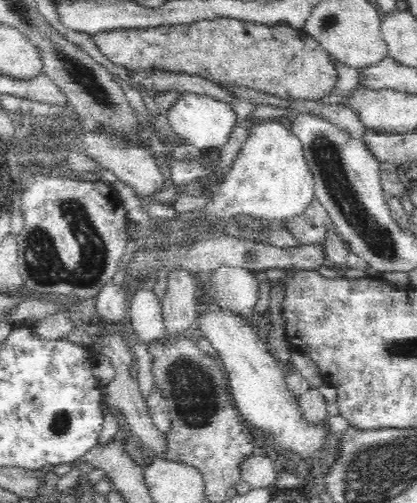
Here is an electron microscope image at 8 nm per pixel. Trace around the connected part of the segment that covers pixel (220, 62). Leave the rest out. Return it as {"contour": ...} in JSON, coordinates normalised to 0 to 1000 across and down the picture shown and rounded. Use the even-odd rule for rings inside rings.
{"contour":[[[556,36],[484,40],[369,56],[312,56],[240,64],[223,74],[237,101],[276,129],[309,137],[400,137],[480,149],[530,169],[573,169],[695,197],[767,197],[811,165],[801,115],[734,66],[691,52],[640,52]]]}

